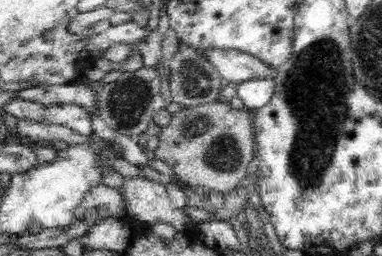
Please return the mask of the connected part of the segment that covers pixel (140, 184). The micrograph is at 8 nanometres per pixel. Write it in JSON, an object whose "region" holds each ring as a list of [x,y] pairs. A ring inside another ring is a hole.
{"region":[[[147,177],[125,178],[121,187],[127,214],[142,223],[168,223],[176,232],[192,224],[182,209],[172,208],[166,185]]]}

